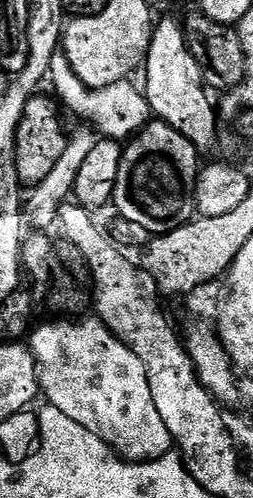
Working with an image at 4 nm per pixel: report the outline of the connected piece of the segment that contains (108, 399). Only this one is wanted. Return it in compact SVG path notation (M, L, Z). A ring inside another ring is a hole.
M84 316L79 320L44 320L38 326L31 331L30 349L36 361L40 390L43 397L44 394L48 397L47 405L70 416L74 424L82 424L82 428L94 431L125 462L153 462L173 453L170 428L166 428L162 416L158 416L158 408L154 408L154 396L150 396L150 380L146 380L142 360L138 360L138 356L134 356L126 344L119 342L99 318Z

